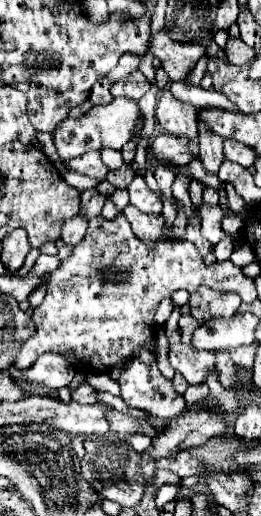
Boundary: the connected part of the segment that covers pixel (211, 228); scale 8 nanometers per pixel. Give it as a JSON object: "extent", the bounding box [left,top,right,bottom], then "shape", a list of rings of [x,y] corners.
{"extent":[199,204,229,246],"shape":[[[201,204],[199,212],[203,216],[201,220],[201,234],[215,246],[217,242],[221,242],[223,238],[227,238],[229,234],[223,230],[221,226],[221,206],[207,206]]]}

